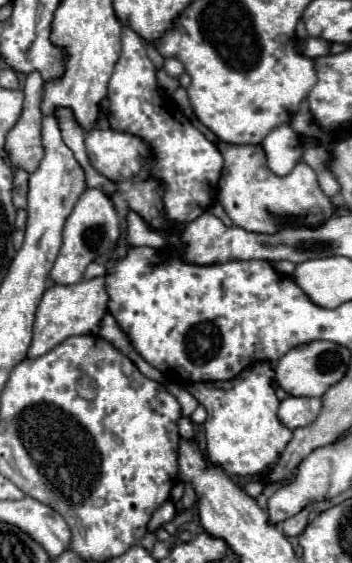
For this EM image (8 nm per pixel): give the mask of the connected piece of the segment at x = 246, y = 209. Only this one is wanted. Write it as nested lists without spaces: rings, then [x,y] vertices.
[[[218,143],[224,157],[224,169],[218,183],[218,203],[224,207],[236,227],[252,233],[278,233],[280,217],[298,217],[306,227],[318,227],[334,215],[334,203],[318,185],[312,167],[298,163],[286,177],[276,177],[266,167],[266,155],[260,145],[232,145]]]

